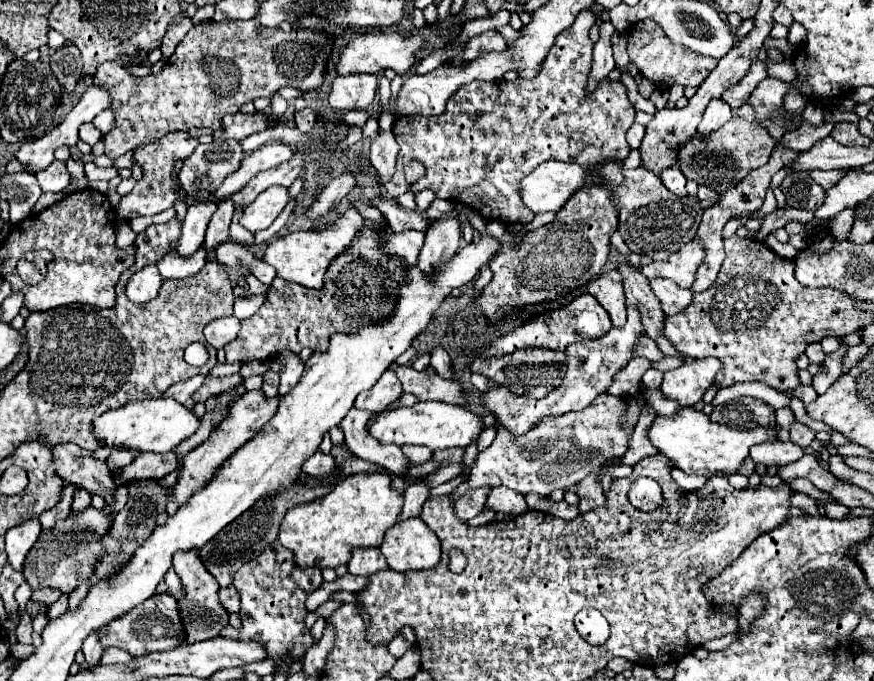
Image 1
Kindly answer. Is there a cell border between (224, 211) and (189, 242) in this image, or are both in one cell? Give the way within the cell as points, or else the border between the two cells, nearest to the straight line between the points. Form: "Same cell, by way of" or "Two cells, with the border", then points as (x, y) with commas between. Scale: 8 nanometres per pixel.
Two cells, with the border (203, 246), (202, 243), (204, 242), (209, 222), (211, 221), (211, 218), (213, 217), (215, 210), (217, 209), (218, 203)

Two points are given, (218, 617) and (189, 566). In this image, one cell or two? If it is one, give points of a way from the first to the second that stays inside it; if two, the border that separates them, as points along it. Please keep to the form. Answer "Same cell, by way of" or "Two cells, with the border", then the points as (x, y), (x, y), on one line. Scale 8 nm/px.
Same cell, by way of (196, 608)

